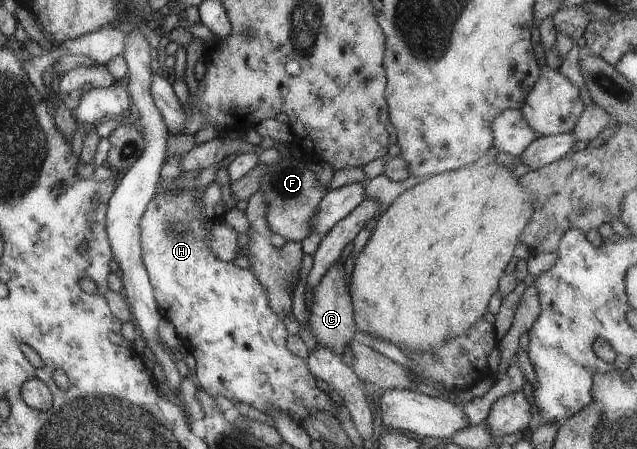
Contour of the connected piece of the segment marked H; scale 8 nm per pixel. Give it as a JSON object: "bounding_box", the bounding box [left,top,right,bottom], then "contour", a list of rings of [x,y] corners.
{"bounding_box":[140,155,338,424],"contour":[[[183,155],[167,157],[160,168],[158,180],[167,188],[157,193],[147,203],[140,218],[140,251],[146,268],[154,299],[159,312],[169,318],[177,330],[181,342],[191,342],[193,350],[189,359],[195,372],[193,377],[197,387],[209,396],[224,396],[233,402],[243,402],[264,413],[287,415],[299,424],[307,415],[323,411],[333,415],[338,406],[315,385],[315,377],[309,372],[307,363],[302,358],[291,354],[286,347],[287,331],[283,321],[267,303],[267,291],[253,273],[246,268],[233,265],[215,258],[209,248],[209,222],[204,221],[201,211],[202,191],[191,188],[169,189],[176,178],[183,172],[179,160]]]}

